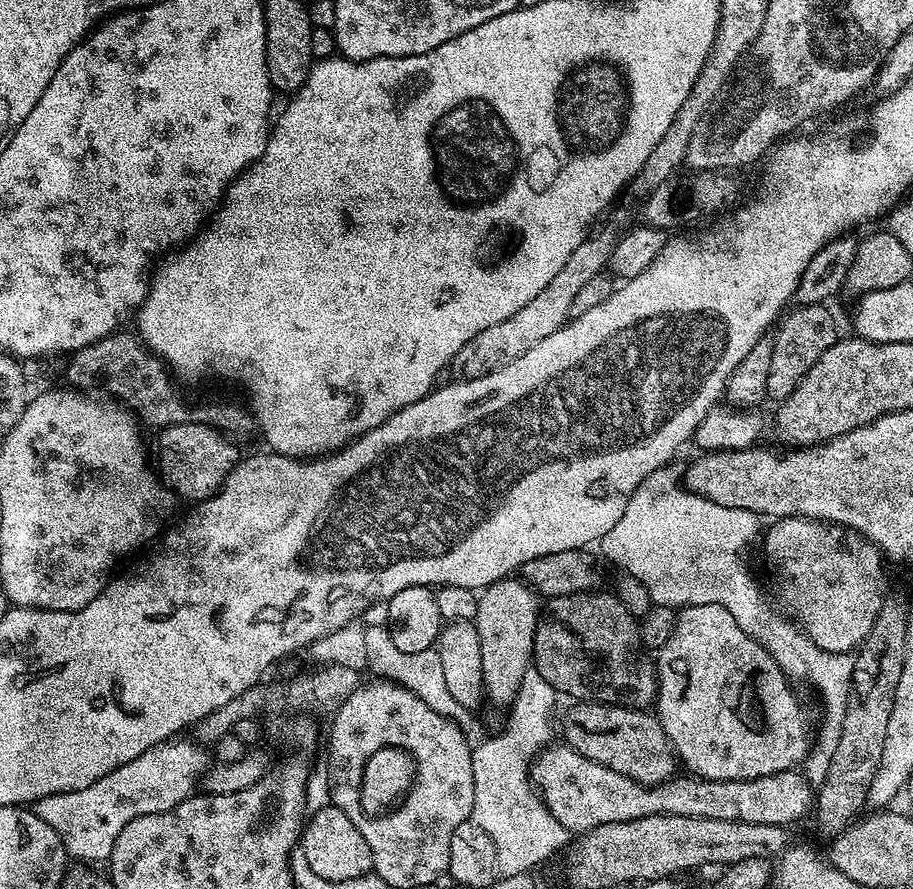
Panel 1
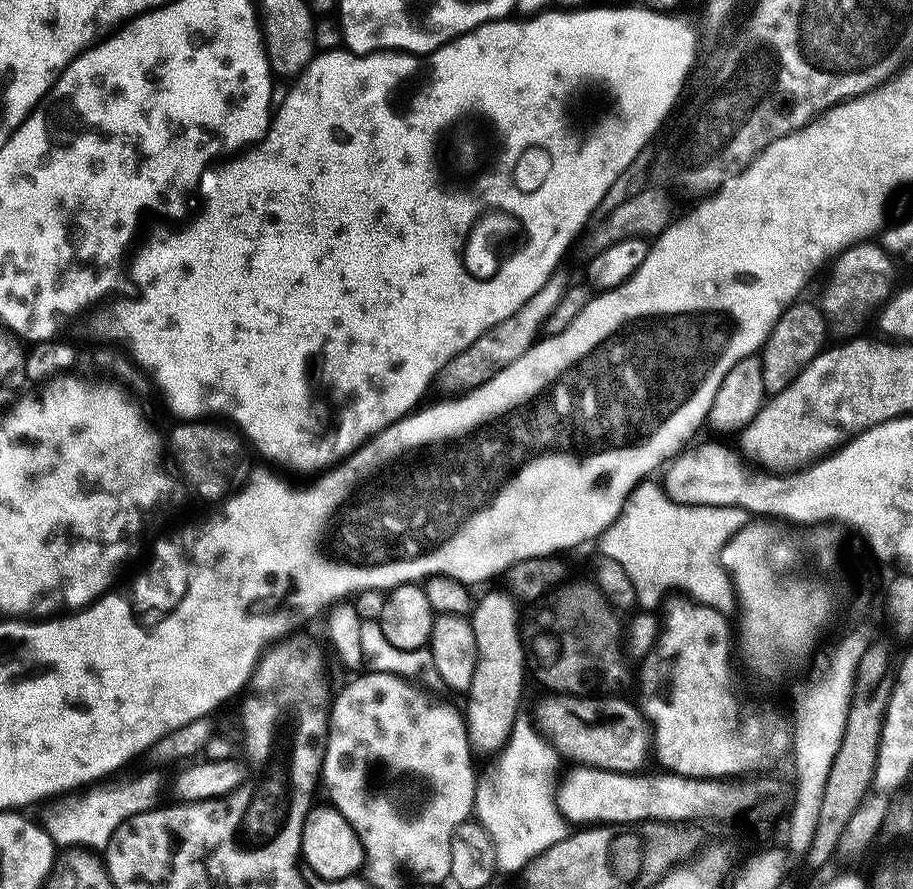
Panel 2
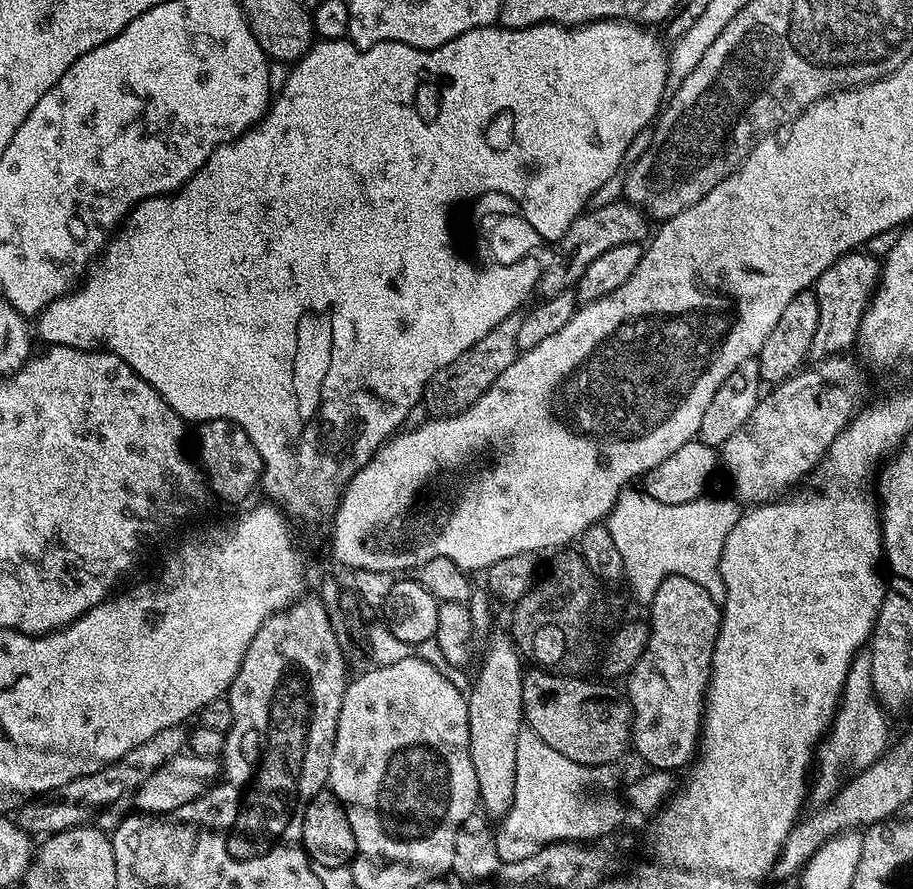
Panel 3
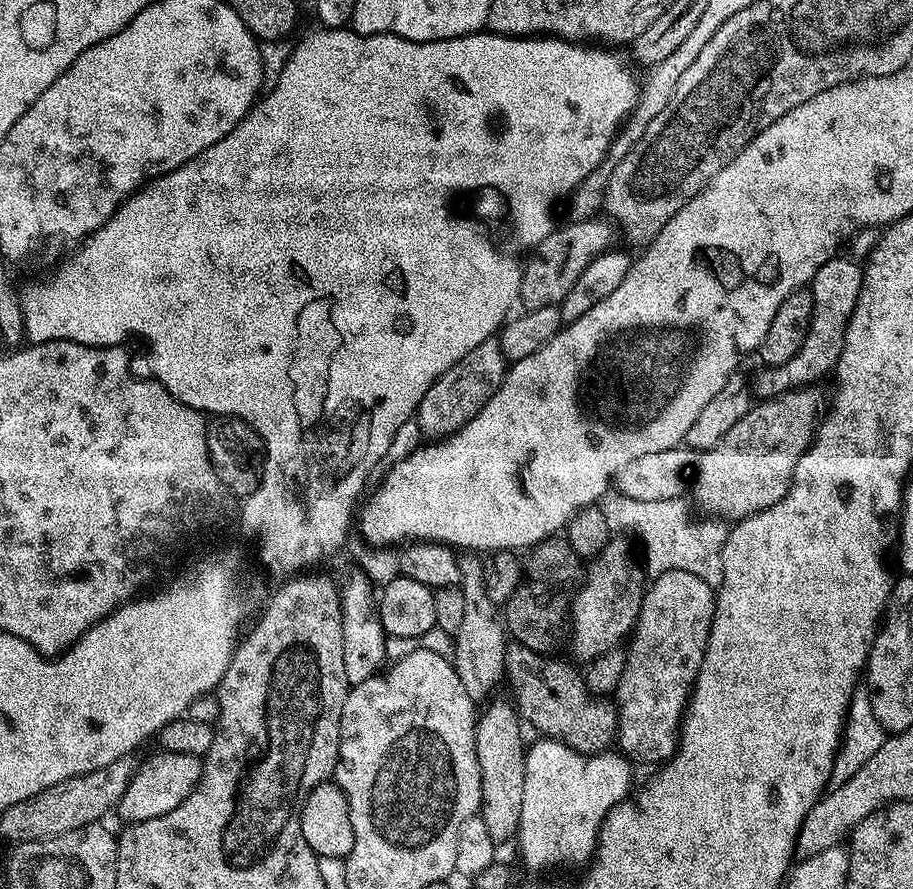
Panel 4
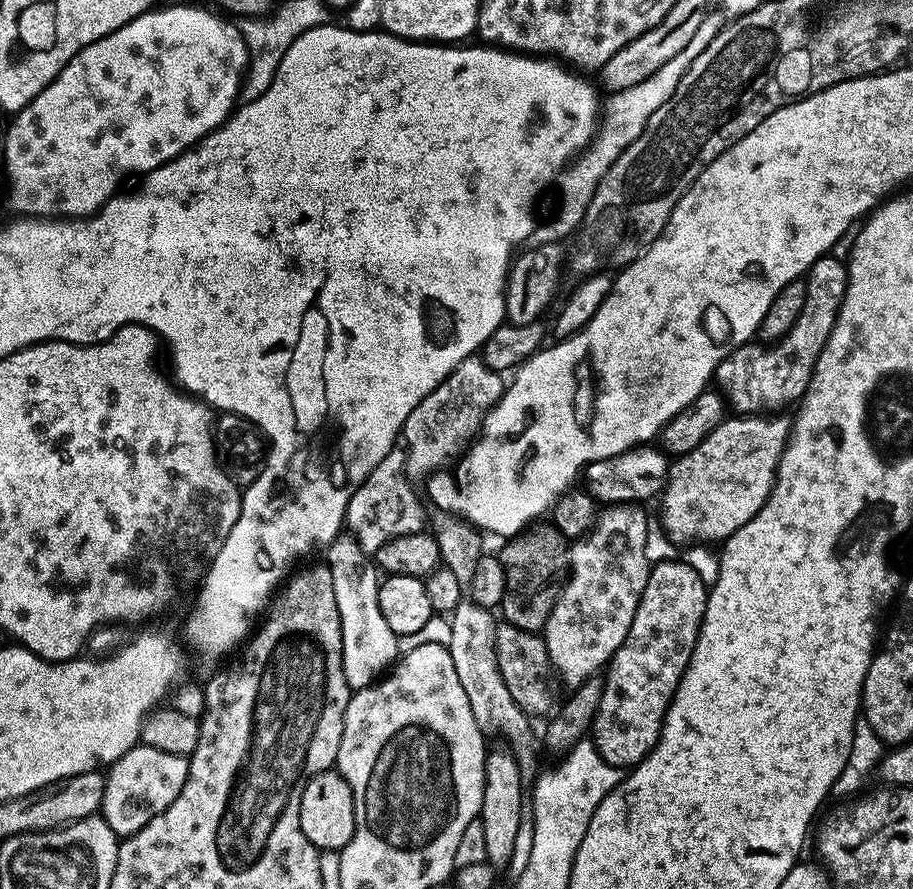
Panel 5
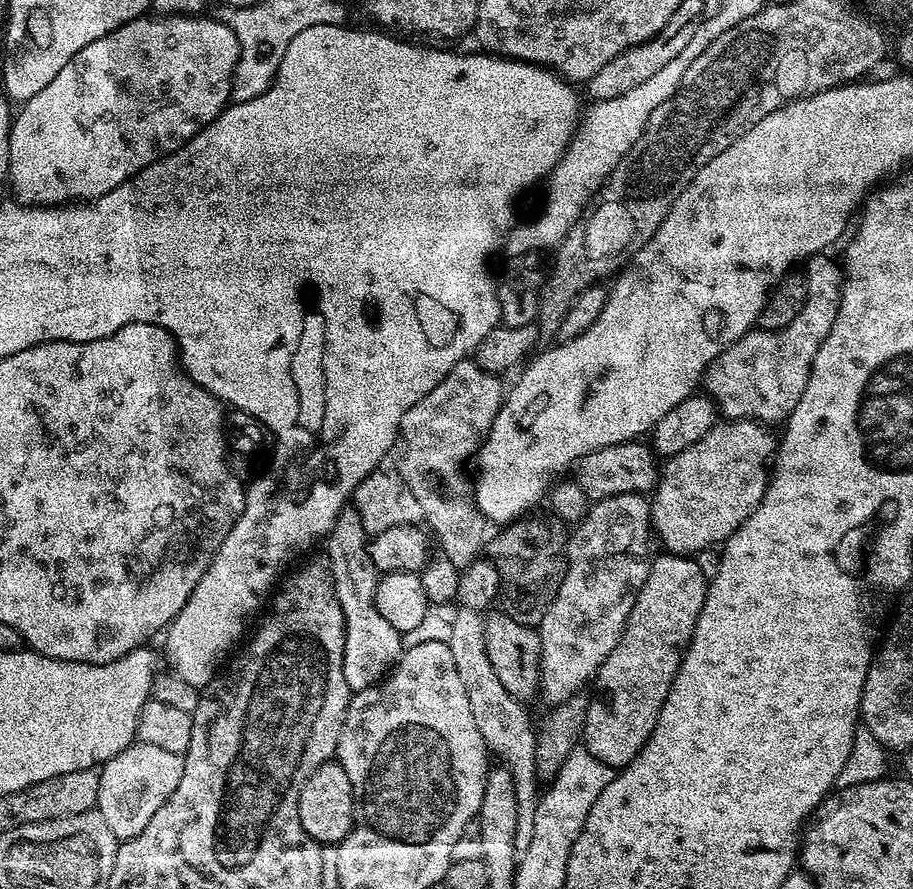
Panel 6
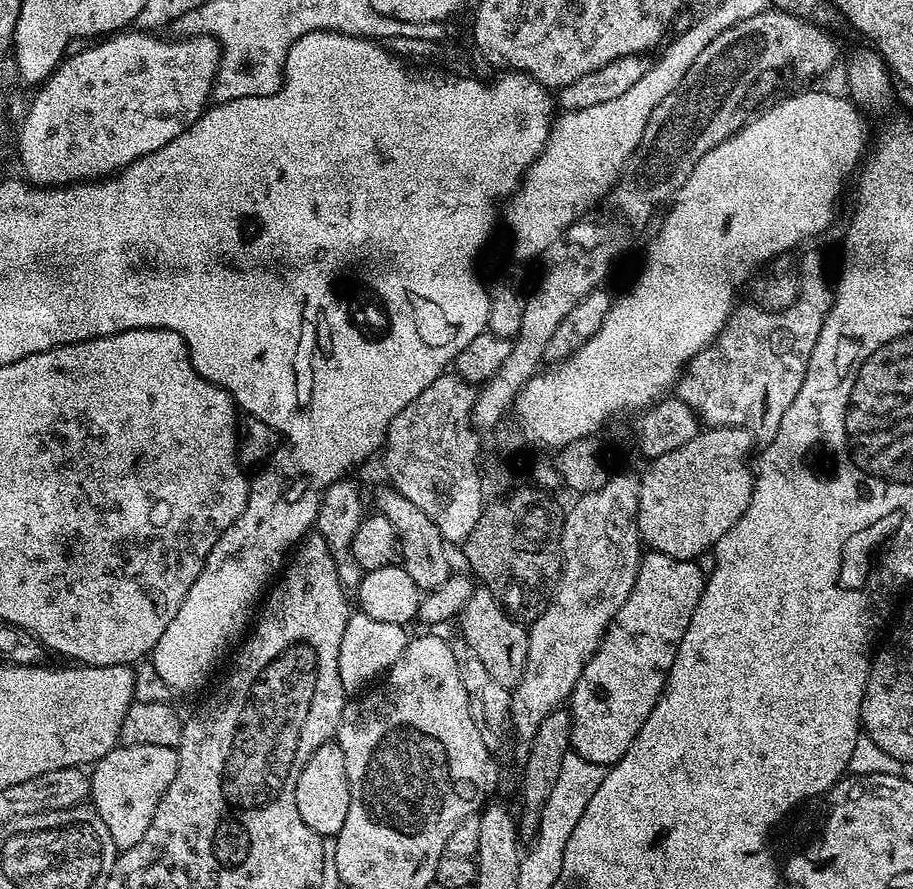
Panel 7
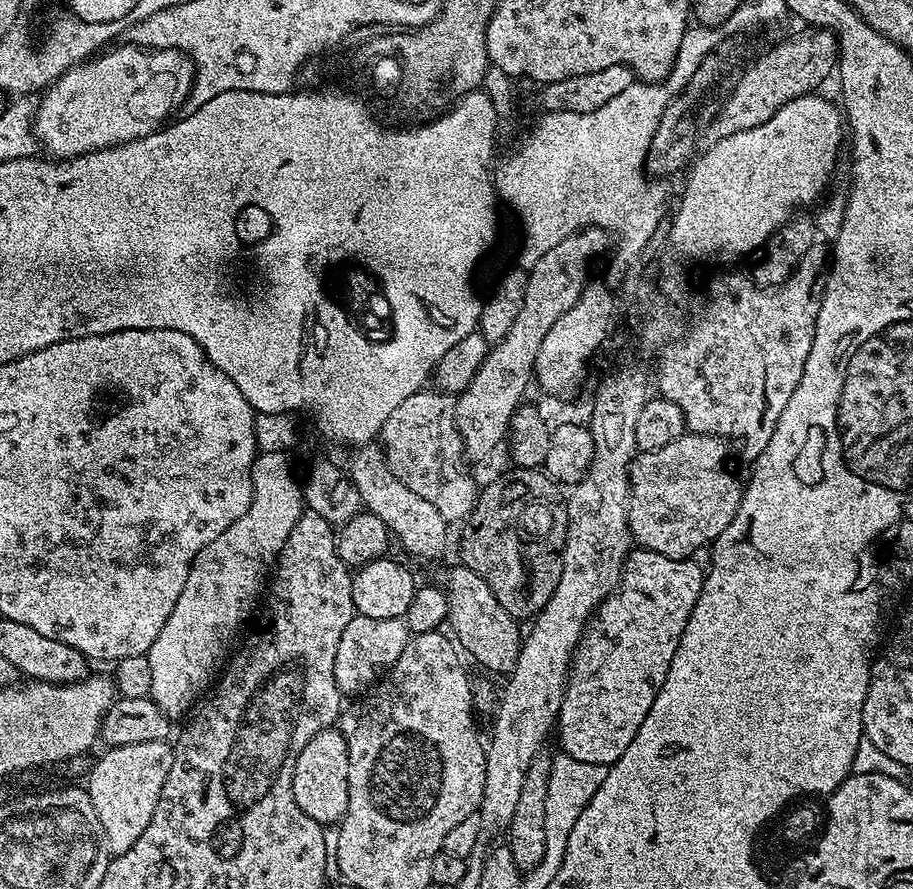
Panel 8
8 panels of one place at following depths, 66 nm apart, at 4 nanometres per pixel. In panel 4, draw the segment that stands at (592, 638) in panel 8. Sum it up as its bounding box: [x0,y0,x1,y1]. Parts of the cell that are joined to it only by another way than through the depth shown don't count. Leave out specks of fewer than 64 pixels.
[614,570,716,766]

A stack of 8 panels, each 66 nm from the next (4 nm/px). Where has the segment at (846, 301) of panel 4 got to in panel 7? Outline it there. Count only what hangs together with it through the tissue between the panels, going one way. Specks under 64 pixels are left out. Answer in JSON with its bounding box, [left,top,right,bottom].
[674,253,834,446]

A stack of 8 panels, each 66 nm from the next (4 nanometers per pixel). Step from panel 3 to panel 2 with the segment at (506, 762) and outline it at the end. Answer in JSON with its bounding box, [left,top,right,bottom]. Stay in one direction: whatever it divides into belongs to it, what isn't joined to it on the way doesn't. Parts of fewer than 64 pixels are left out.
[466,591,526,753]

